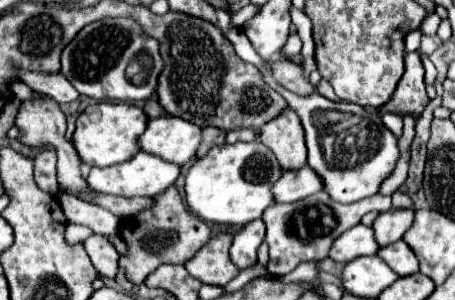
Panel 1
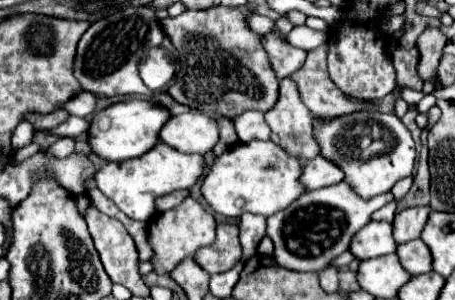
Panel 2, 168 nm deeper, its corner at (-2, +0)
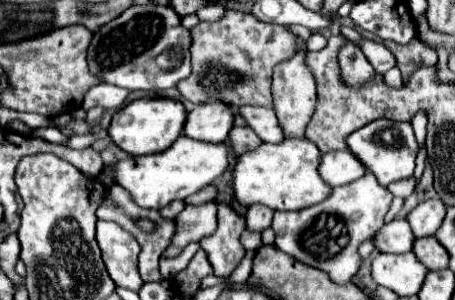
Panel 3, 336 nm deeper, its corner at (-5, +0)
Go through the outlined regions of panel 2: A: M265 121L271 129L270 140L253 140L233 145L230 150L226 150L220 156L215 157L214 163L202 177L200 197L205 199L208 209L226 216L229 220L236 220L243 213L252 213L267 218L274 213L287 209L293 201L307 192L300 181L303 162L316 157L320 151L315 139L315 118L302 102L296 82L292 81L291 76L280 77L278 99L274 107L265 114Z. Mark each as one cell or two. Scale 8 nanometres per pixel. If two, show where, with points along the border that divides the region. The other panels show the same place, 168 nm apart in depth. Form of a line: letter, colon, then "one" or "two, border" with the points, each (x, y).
A: two, border (270, 140), (290, 154), (297, 156), (302, 162)

